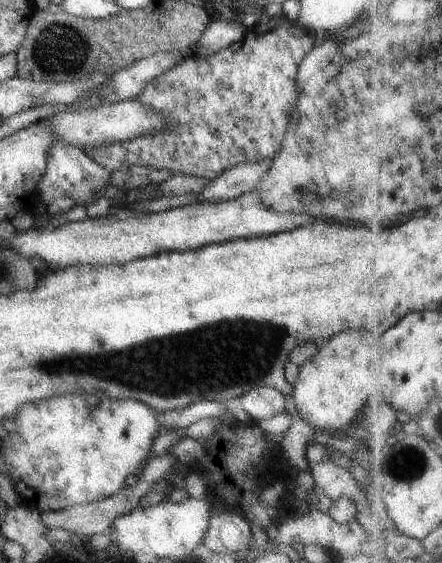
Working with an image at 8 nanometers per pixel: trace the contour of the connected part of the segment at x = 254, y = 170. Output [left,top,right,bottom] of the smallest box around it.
[199,159,273,203]

